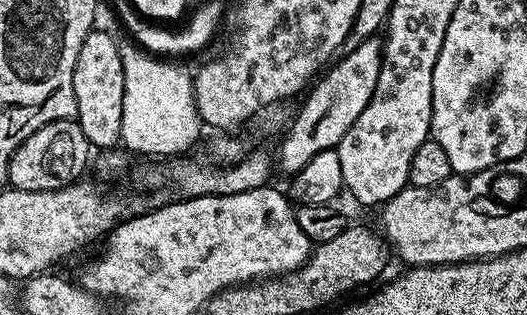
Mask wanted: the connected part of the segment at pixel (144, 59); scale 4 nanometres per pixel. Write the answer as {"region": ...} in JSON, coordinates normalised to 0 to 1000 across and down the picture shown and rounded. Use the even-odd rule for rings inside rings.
{"region":[[[247,140],[230,143],[237,286],[228,457],[247,489],[277,486],[283,498],[328,505],[357,489],[351,483],[380,441],[385,413],[374,321],[366,311],[361,222],[357,232],[347,210],[326,206],[326,190],[307,187],[258,140]]]}

